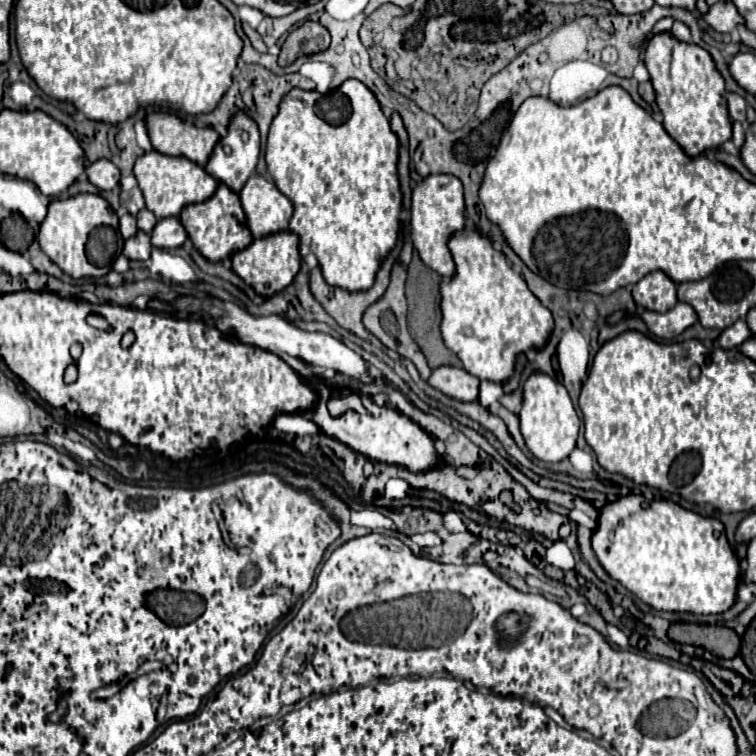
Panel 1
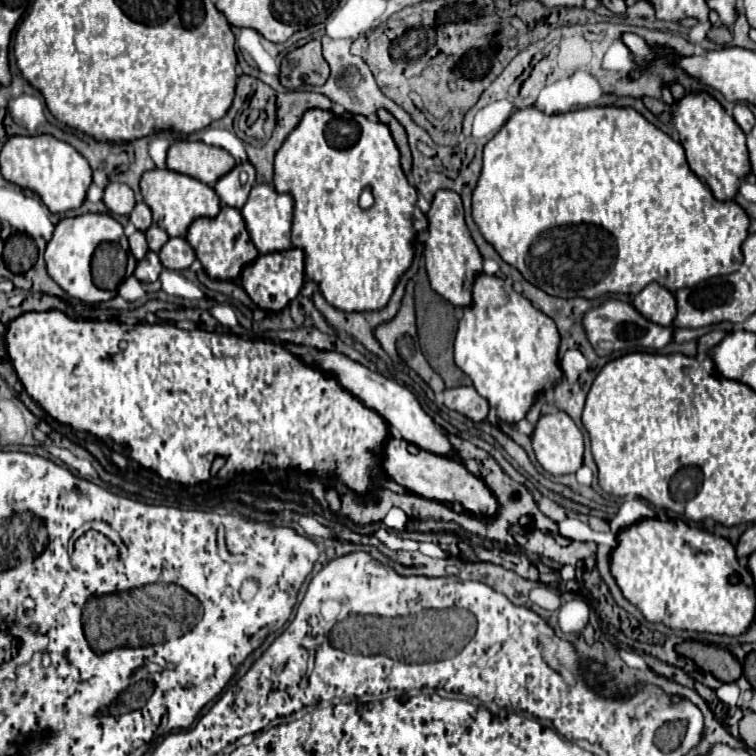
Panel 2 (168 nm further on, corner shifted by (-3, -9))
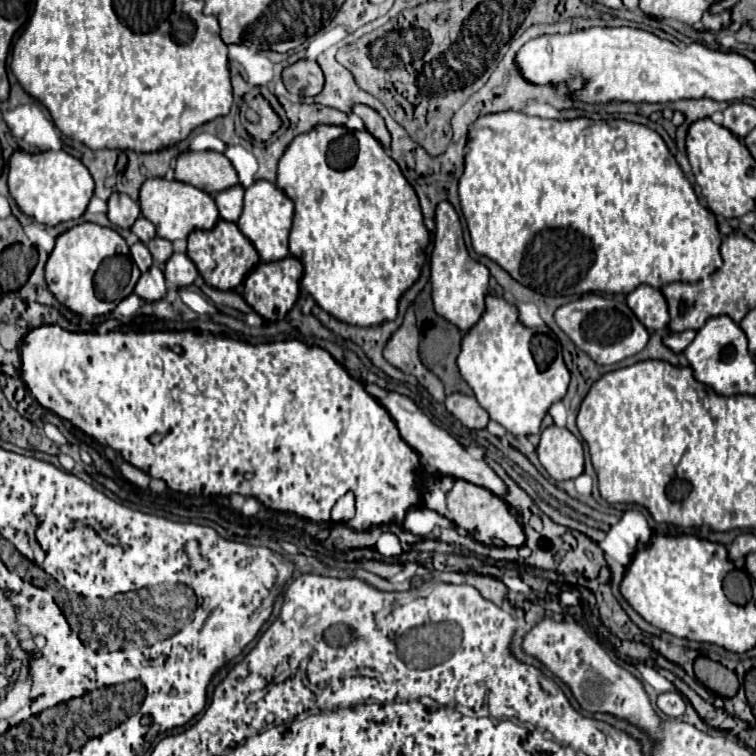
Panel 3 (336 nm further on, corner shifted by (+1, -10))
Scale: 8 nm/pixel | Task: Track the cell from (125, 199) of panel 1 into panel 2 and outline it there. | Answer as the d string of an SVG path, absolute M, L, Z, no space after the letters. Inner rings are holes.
M137 203L135 209L131 211L129 215L129 221L139 229L139 231L147 231L151 225L153 225L153 219L151 219L151 209L145 205L145 203Z

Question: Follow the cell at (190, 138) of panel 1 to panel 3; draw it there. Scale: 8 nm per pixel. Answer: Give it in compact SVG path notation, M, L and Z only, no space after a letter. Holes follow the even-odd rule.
M187 152L175 158L175 178L193 184L207 194L221 192L235 186L237 172L233 164L219 152Z

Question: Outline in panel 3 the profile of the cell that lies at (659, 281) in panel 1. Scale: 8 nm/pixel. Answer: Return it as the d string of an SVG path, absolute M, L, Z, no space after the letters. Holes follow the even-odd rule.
M641 284L629 294L627 306L635 312L635 316L647 330L665 330L669 324L665 296L661 294L661 290L655 290L649 284Z

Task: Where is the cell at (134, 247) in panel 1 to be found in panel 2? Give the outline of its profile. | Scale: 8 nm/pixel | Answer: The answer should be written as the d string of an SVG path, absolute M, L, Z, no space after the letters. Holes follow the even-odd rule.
M149 251L147 253L147 259L139 261L137 263L137 269L135 269L135 277L141 281L141 283L153 283L159 279L159 273L163 271L163 265L157 257L157 253Z

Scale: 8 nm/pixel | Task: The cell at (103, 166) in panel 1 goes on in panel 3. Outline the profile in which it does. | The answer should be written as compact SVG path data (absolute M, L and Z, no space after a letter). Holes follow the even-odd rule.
M113 192L111 198L107 200L107 206L109 206L109 210L107 210L109 220L119 228L131 228L133 222L137 220L137 216L141 214L139 204L123 192Z

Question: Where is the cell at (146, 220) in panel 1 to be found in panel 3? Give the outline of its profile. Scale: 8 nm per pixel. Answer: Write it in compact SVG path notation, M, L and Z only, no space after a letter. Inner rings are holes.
M159 236L151 238L151 240L147 242L147 248L149 248L149 252L153 254L153 258L157 258L159 262L165 262L165 260L171 256L171 252L173 252L171 242L169 242L169 240L163 240L163 238L159 238Z

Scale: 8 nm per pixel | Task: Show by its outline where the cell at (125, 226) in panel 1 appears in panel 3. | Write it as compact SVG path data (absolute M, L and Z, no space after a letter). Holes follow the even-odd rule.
M135 242L131 246L131 256L133 256L133 260L135 260L135 264L139 266L141 272L151 268L151 254L149 254L149 250L147 250L147 246L143 242Z

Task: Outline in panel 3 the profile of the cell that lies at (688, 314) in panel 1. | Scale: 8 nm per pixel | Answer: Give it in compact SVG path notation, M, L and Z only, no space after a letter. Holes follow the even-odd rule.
M587 294L575 302L561 306L555 312L559 328L573 340L577 348L587 352L597 364L615 364L627 356L641 352L649 342L649 330L637 320L623 300L605 298L599 294Z

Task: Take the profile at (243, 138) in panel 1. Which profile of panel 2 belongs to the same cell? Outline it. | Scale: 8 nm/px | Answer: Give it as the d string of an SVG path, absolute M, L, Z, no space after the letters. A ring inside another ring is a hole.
M245 161L245 163L239 163L225 177L221 177L213 189L219 195L223 205L241 209L245 205L253 185L255 185L255 169L249 161Z

